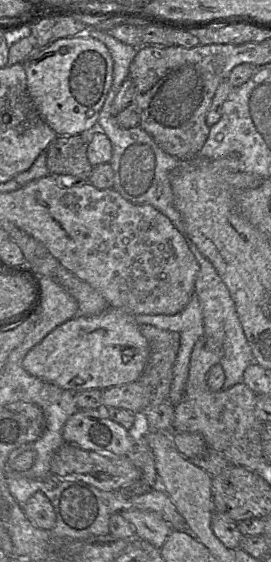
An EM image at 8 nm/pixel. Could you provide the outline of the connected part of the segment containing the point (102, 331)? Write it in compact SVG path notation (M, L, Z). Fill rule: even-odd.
M109 306L99 315L81 316L59 325L35 345L24 357L23 368L32 376L72 392L100 389L137 381L143 373L150 354L149 343L140 332L134 315Z

